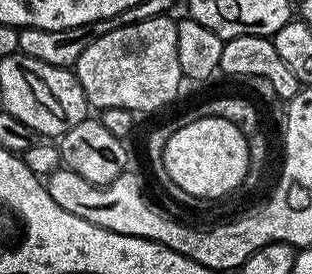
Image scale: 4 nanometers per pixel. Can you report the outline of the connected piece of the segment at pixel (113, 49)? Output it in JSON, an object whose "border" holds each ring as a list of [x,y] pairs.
{"border":[[[159,16],[140,20],[136,24],[128,24],[124,28],[116,28],[100,40],[92,40],[84,52],[80,52],[80,60],[73,66],[80,88],[84,88],[84,96],[95,111],[108,108],[128,108],[135,112],[141,110],[158,110],[166,106],[178,94],[178,85],[184,82],[180,72],[180,56],[176,56],[176,28],[178,22],[170,16]]]}

